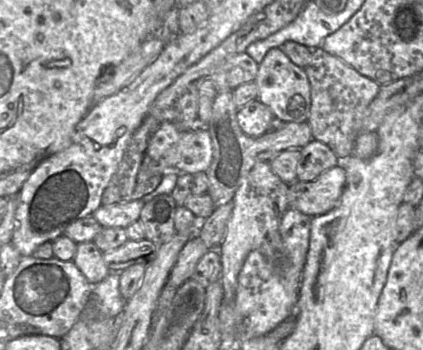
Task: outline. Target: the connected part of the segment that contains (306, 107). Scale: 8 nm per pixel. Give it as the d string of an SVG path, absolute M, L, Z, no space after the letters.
M276 47L270 49L259 64L256 79L258 99L268 106L274 116L284 122L306 122L310 114L311 92L308 77L303 68L294 64Z

